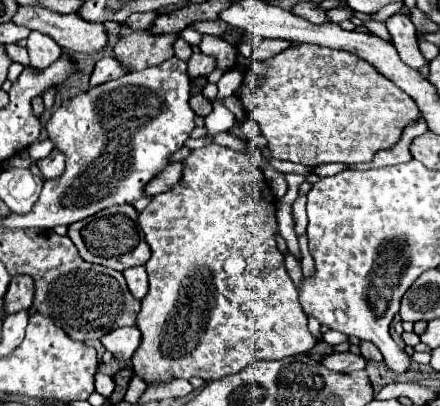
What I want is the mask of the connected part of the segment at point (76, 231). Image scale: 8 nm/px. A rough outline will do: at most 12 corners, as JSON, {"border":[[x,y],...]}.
{"border":[[112,206],[68,226],[86,262],[118,272],[150,248],[134,206]]}

